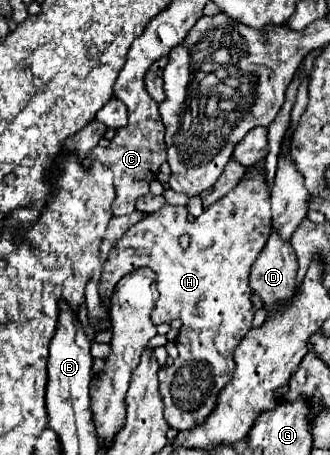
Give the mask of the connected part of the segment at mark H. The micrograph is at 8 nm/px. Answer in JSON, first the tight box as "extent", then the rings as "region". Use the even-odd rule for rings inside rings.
{"extent":[99,173,271,431],"region":[[[253,173],[251,179],[241,179],[231,193],[193,221],[187,221],[185,207],[173,205],[145,215],[117,241],[103,265],[99,291],[107,303],[123,275],[139,267],[149,267],[157,273],[159,289],[159,301],[151,313],[153,324],[158,326],[171,319],[181,319],[183,323],[175,341],[179,357],[173,365],[159,369],[165,421],[177,431],[193,429],[205,421],[215,409],[217,395],[233,379],[233,349],[251,329],[255,313],[251,305],[249,271],[253,259],[257,259],[267,245],[271,231],[271,203],[265,175]],[[183,233],[191,237],[187,249],[179,247]]]}

